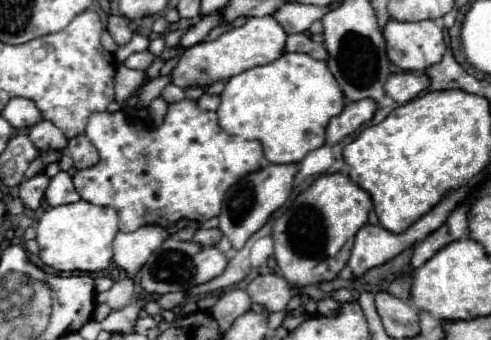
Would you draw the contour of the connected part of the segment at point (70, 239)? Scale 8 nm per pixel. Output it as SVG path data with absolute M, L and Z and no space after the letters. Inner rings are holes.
M86 200L48 208L36 224L40 258L56 272L102 272L112 262L112 242L118 234L118 214L112 208L94 206Z

